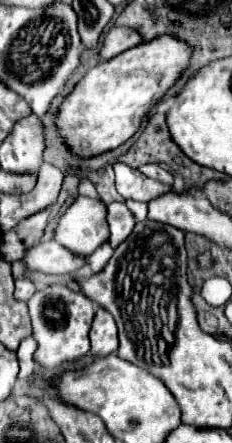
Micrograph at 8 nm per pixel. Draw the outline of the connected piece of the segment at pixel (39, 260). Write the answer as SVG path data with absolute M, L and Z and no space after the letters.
M53 240L27 248L21 262L25 264L27 272L37 270L43 274L75 274L75 270L87 264L85 258L73 256Z

